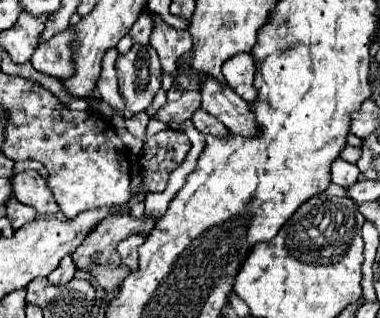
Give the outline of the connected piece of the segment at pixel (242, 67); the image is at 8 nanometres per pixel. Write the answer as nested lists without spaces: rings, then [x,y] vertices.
[[[232,57],[222,67],[226,83],[242,95],[246,101],[254,101],[258,93],[254,93],[254,57]]]

